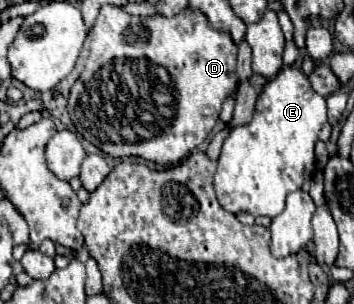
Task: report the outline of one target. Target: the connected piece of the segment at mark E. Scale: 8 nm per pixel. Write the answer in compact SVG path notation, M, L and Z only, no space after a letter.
M282 67L282 71L270 79L262 91L262 95L256 101L256 111L250 121L250 125L234 127L224 141L220 159L218 159L218 171L214 177L214 189L216 197L230 213L248 211L254 217L266 215L274 217L282 211L286 195L292 191L298 191L304 181L308 181L316 169L314 159L314 145L318 141L318 131L326 123L326 101L322 95L318 95L312 87L308 77L296 69L296 67Z

